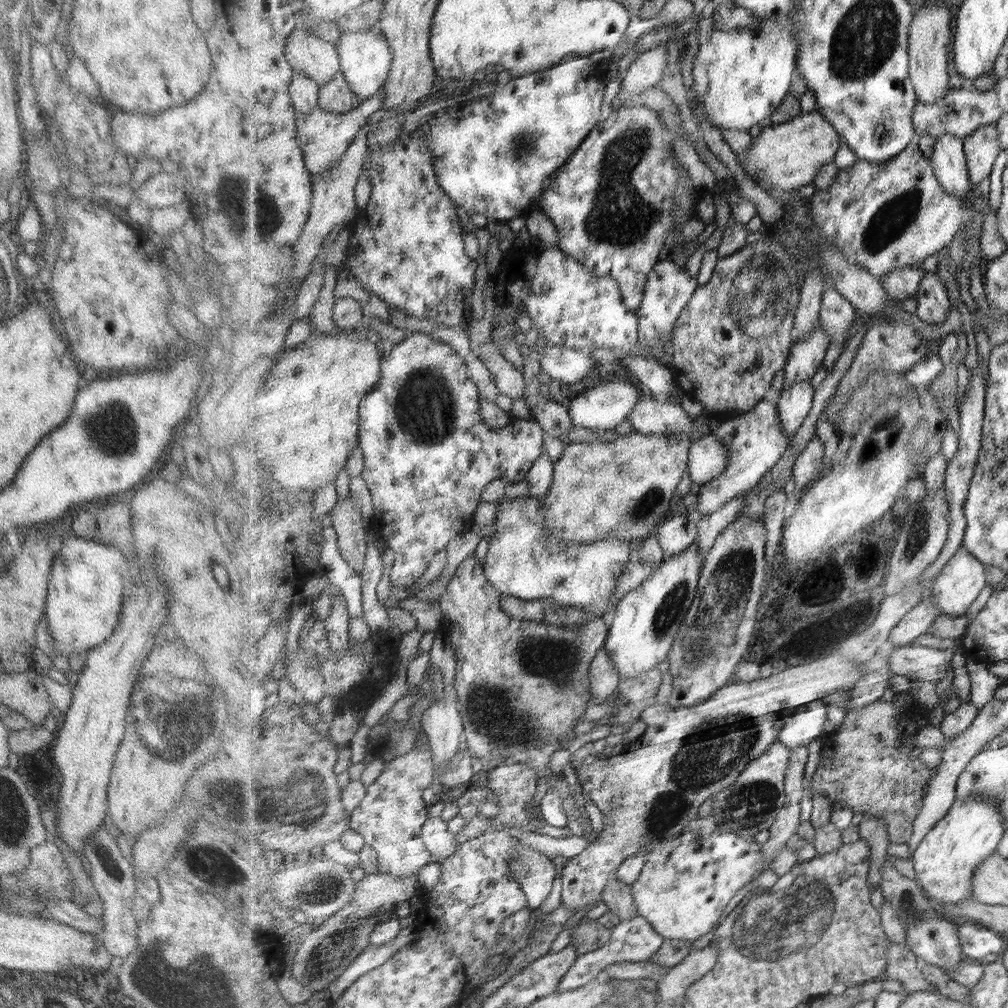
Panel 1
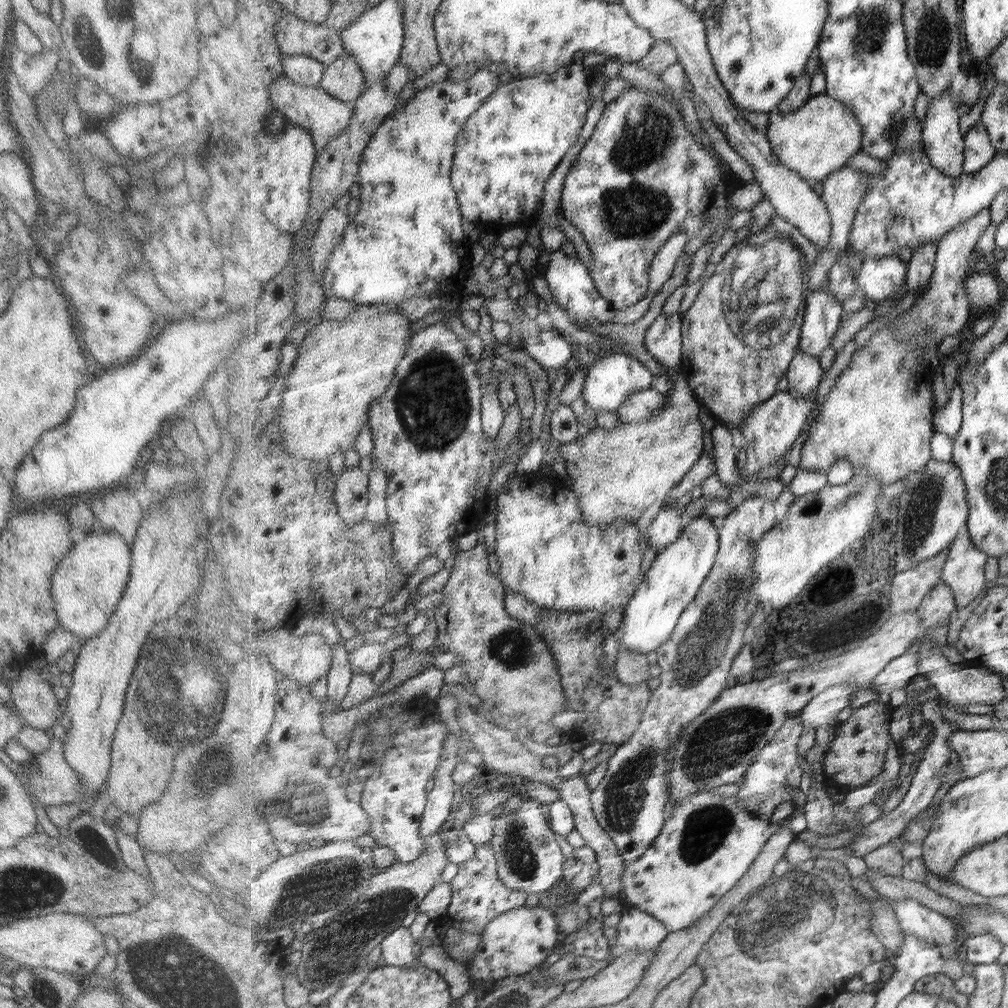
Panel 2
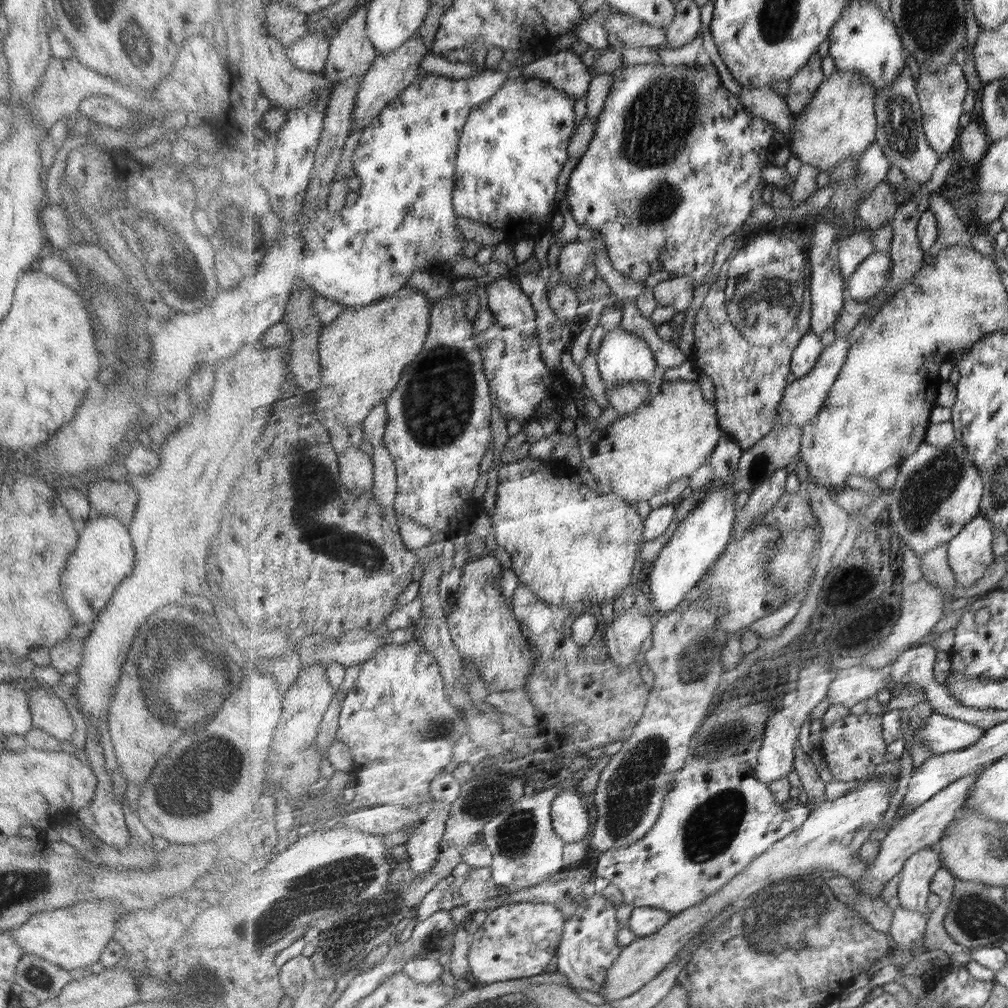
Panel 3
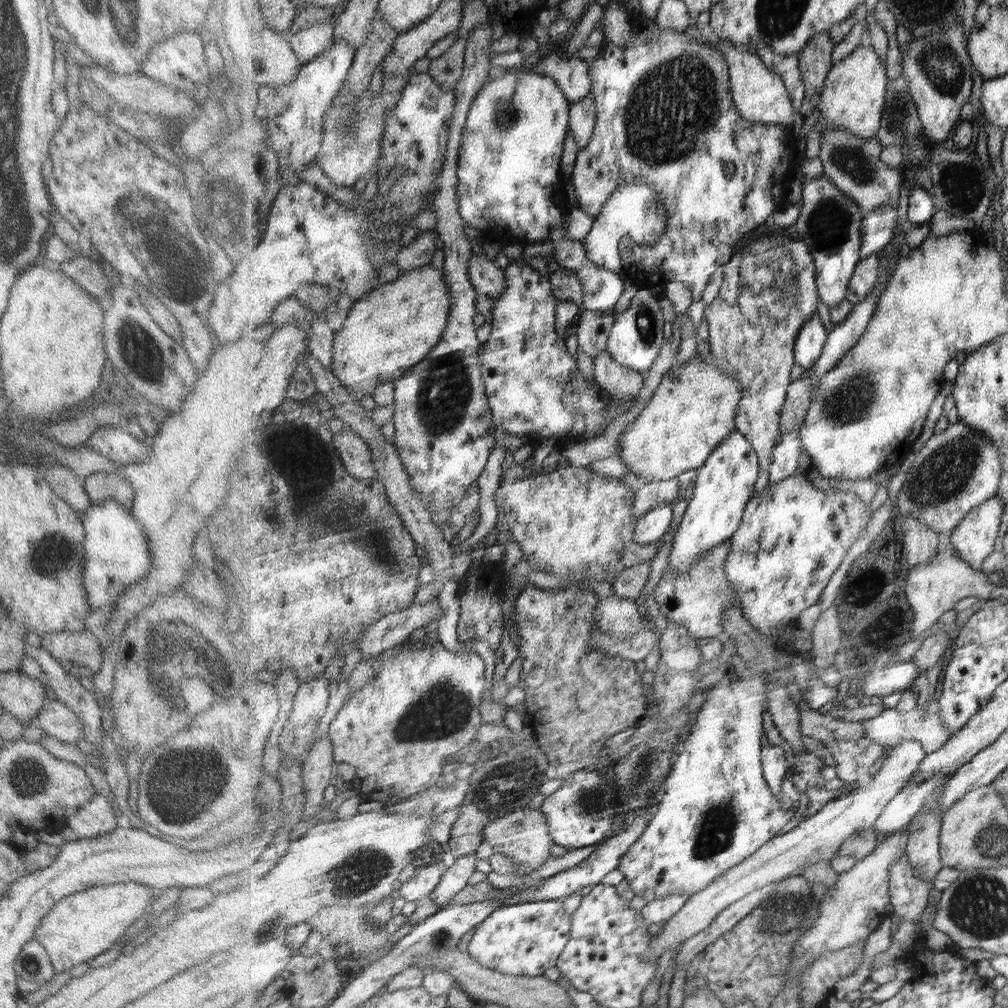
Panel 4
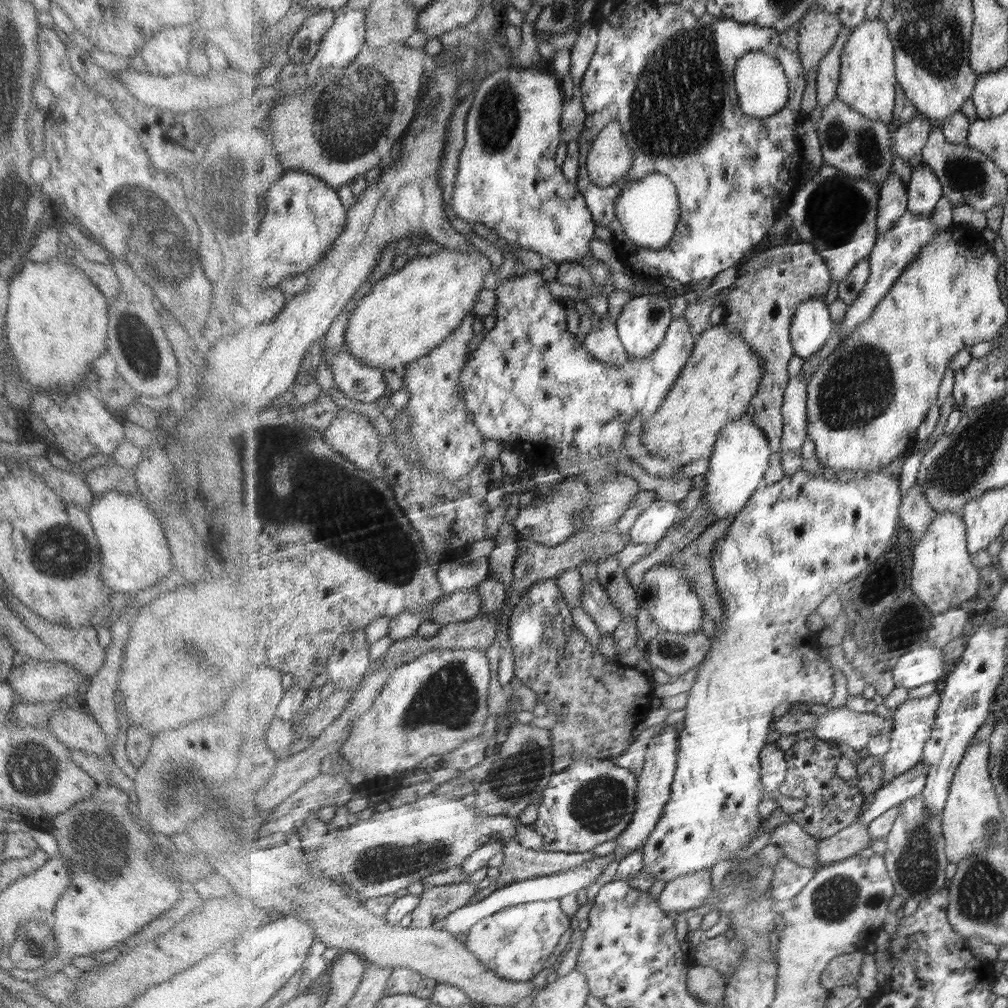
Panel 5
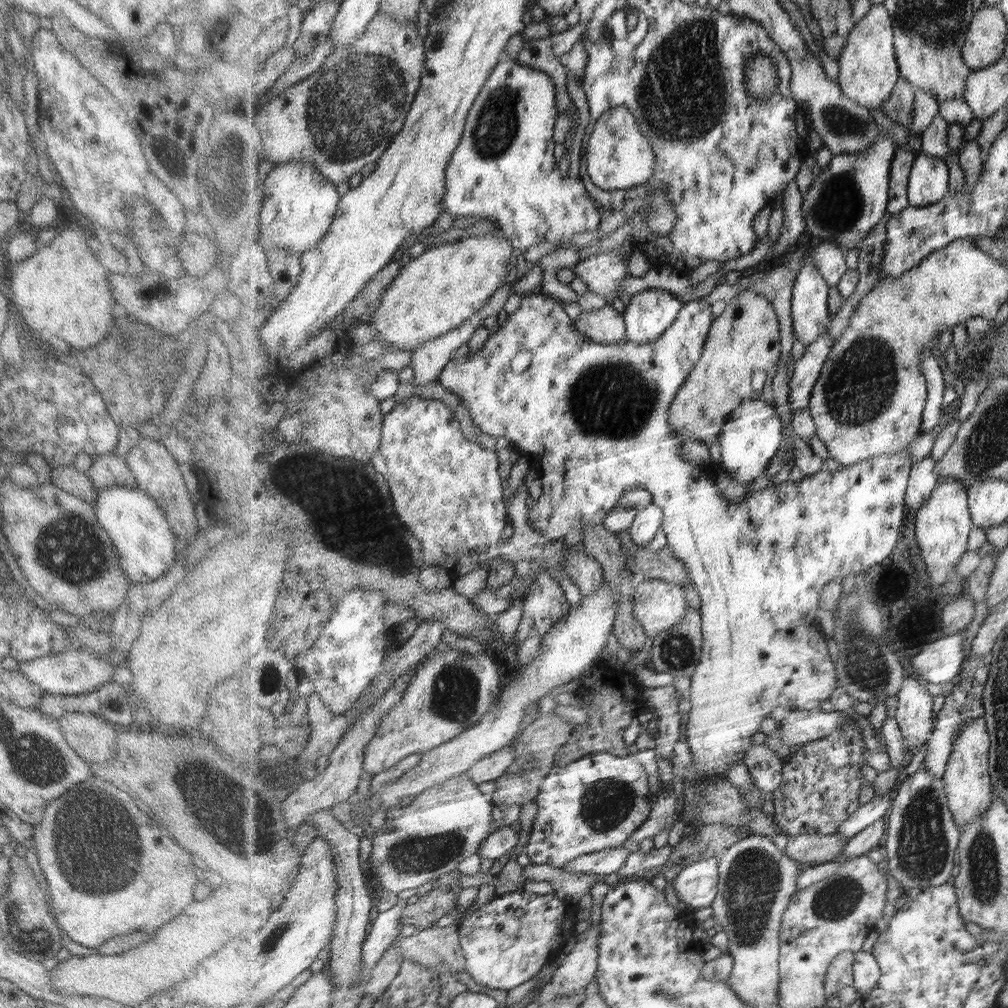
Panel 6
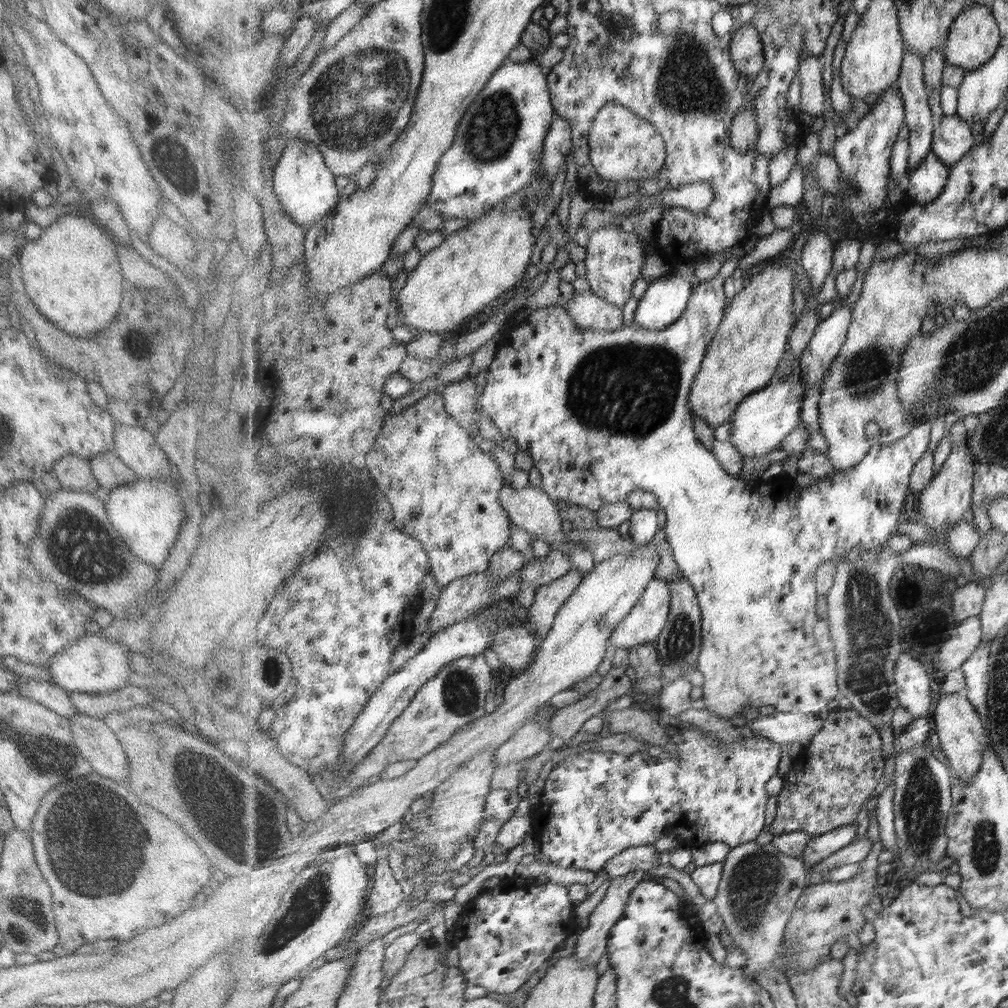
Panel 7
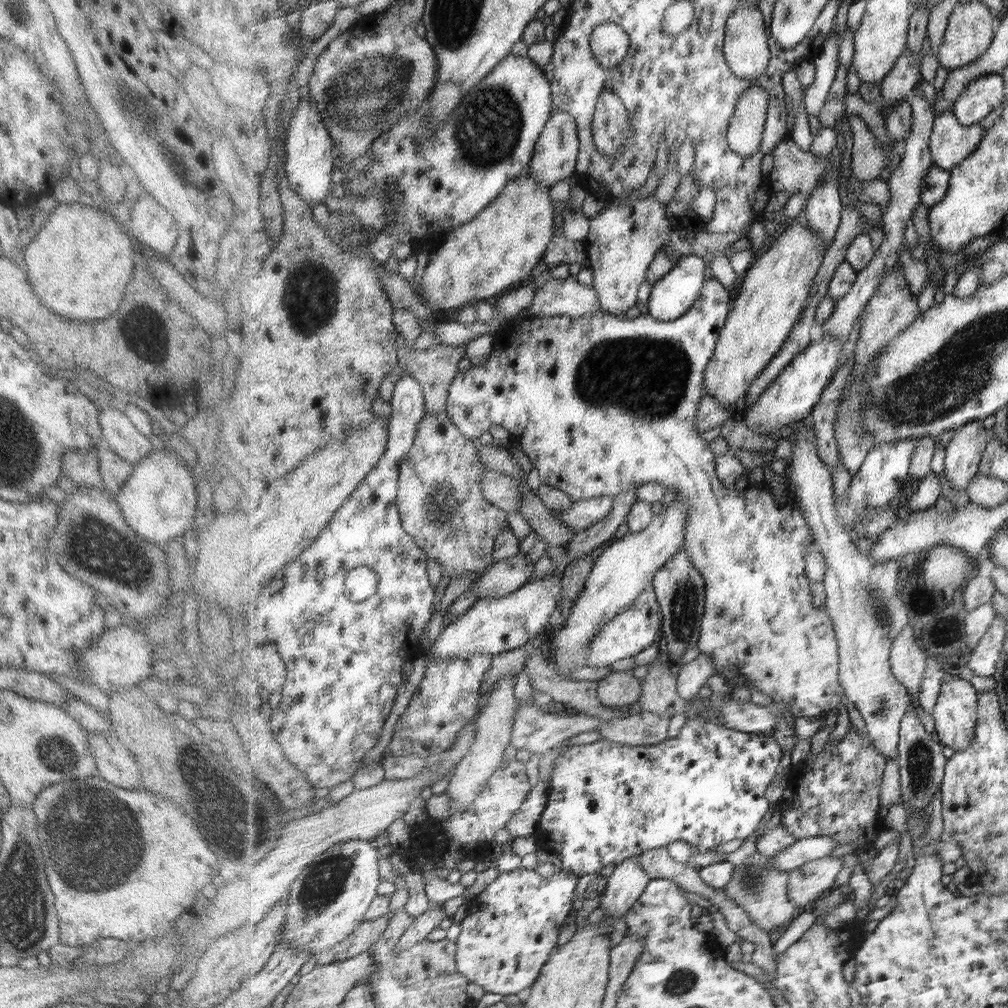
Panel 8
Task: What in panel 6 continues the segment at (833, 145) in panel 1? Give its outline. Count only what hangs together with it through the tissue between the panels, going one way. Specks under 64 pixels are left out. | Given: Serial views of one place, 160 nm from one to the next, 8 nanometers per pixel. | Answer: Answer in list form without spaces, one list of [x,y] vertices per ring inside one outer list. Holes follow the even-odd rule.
[[[875,4],[863,20],[851,30],[847,44],[838,58],[842,91],[869,110],[881,109],[894,94],[895,85],[902,78],[894,47],[894,21],[884,4]]]

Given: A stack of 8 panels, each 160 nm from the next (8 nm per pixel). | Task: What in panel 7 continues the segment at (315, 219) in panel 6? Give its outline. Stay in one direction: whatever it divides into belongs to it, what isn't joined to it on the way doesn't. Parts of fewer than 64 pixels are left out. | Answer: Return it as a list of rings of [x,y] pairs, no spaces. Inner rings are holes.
[[[298,138],[287,144],[270,177],[284,211],[307,230],[335,210],[342,197],[335,174],[326,165],[323,153],[306,138]]]

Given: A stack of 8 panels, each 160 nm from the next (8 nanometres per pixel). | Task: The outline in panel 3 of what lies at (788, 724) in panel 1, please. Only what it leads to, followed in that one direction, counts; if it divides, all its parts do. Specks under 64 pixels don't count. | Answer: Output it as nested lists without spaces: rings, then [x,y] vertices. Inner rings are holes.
[[[862,665],[843,669],[831,681],[828,699],[831,704],[842,704],[851,708],[871,696],[875,697],[879,690],[883,690],[887,682],[892,680],[891,671],[890,665],[881,670]]]

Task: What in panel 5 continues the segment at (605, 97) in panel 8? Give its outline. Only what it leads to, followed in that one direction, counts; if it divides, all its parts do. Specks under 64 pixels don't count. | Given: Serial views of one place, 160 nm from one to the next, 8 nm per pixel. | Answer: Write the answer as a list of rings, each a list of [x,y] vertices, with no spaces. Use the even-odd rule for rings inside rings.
[[[612,122],[597,135],[586,165],[588,166],[589,176],[595,181],[595,184],[608,188],[617,181],[623,181],[624,176],[632,169],[632,160],[632,150],[626,132],[623,132],[622,124]]]

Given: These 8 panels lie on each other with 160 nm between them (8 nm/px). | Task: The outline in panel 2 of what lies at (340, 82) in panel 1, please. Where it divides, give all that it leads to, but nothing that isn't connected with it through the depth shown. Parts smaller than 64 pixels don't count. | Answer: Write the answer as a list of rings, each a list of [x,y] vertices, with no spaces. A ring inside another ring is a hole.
[[[353,54],[341,55],[324,72],[320,87],[331,96],[350,103],[367,89],[365,73]]]

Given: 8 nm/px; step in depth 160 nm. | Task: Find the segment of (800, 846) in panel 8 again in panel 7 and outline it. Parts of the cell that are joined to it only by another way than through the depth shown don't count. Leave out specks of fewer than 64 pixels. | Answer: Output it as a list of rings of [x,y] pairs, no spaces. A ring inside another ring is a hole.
[[[857,822],[837,828],[808,842],[804,858],[807,866],[813,866],[829,858],[834,852],[849,846],[857,838]]]

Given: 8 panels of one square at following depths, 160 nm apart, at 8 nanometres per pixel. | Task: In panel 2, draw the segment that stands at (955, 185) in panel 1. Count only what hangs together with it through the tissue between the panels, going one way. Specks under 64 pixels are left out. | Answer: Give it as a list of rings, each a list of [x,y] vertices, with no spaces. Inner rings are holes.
[[[947,90],[939,96],[929,99],[929,107],[924,118],[922,130],[923,150],[928,154],[932,163],[947,176],[961,176],[965,174],[965,152],[966,144],[961,128],[959,128],[959,120],[961,114],[952,99],[952,90]]]

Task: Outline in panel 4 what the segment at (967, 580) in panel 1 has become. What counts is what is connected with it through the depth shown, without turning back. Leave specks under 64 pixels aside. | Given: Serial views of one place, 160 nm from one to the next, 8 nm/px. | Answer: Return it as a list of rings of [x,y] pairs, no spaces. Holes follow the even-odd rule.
[[[996,496],[981,503],[958,524],[951,536],[959,557],[973,568],[982,570],[985,559],[995,553],[1005,503]]]

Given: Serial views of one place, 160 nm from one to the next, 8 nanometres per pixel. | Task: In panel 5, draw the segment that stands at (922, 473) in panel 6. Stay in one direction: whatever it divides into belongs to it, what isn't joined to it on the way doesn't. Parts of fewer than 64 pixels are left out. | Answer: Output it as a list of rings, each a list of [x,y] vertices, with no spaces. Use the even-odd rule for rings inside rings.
[[[914,483],[902,498],[900,522],[912,533],[912,540],[917,543],[936,519],[938,512],[928,503],[920,484]]]

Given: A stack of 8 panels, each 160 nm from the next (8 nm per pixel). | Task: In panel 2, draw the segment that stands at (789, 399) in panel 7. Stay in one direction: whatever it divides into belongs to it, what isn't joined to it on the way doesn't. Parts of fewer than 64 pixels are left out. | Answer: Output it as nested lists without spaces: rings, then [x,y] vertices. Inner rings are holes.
[[[699,516],[684,527],[683,534],[675,544],[658,550],[646,572],[645,580],[635,590],[630,603],[624,607],[623,622],[619,630],[620,642],[624,642],[633,652],[657,652],[674,635],[683,612],[694,602],[715,565],[719,547],[720,532],[713,524],[713,519]]]

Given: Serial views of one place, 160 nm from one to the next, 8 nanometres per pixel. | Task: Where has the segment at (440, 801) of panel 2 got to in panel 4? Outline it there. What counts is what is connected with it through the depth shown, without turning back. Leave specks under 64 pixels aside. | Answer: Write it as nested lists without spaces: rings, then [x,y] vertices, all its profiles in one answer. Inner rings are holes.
[[[435,859],[425,867],[419,868],[413,878],[401,884],[400,897],[404,898],[406,902],[413,903],[423,897],[429,898],[437,890],[447,869],[442,859]]]

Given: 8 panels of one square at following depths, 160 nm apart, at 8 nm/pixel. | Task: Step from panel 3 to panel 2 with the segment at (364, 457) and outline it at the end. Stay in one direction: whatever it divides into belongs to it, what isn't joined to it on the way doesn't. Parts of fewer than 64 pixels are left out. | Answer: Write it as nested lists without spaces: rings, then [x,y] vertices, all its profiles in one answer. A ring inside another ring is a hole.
[[[358,466],[343,469],[336,482],[336,493],[338,514],[347,523],[348,528],[361,524],[366,520],[366,510],[370,499],[369,473],[365,474]]]

